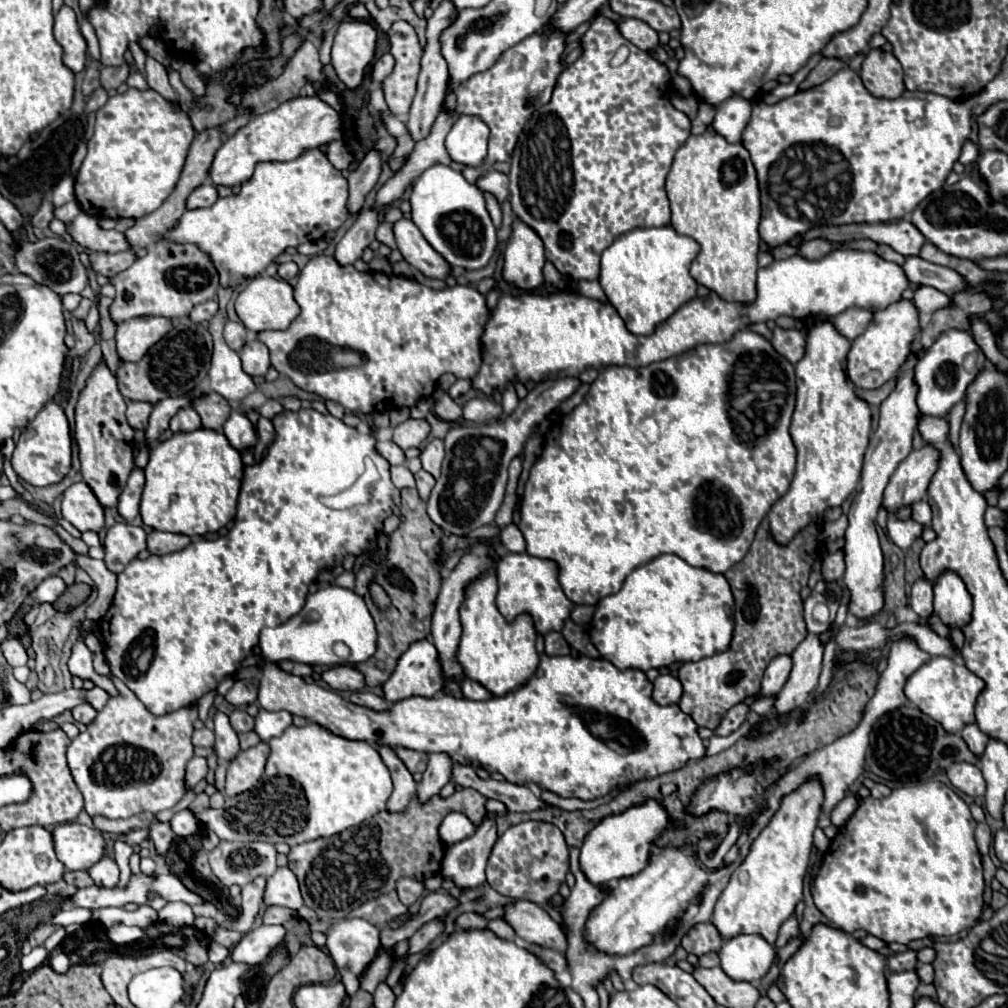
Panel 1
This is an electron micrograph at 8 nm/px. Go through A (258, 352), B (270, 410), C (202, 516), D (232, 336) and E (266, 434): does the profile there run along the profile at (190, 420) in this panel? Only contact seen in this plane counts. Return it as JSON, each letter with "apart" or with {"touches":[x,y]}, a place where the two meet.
{"A":"apart","B":"apart","C":{"touches":[187,431]},"D":"apart","E":"apart"}

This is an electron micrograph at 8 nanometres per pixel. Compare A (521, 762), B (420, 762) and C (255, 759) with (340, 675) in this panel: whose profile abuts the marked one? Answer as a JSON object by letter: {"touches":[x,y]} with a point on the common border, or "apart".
{"A":{"touches":[335,690]},"B":"apart","C":"apart"}

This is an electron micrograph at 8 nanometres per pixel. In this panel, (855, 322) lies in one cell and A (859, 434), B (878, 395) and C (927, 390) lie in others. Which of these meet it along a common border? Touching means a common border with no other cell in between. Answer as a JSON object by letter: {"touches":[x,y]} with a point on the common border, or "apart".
{"A":{"touches":[839,332]},"B":"apart","C":"apart"}

